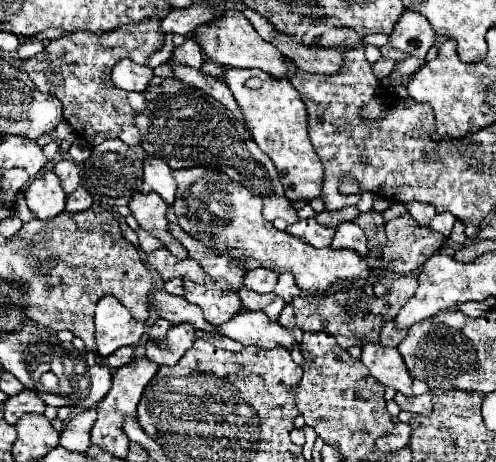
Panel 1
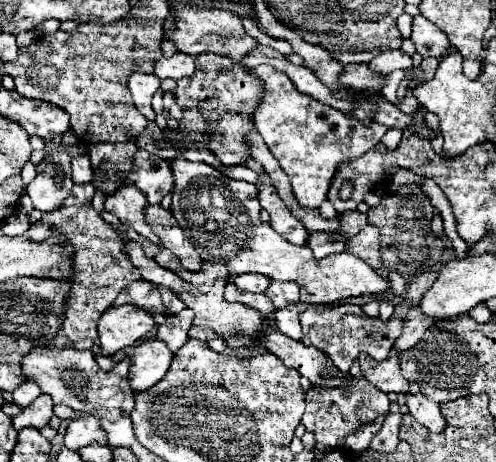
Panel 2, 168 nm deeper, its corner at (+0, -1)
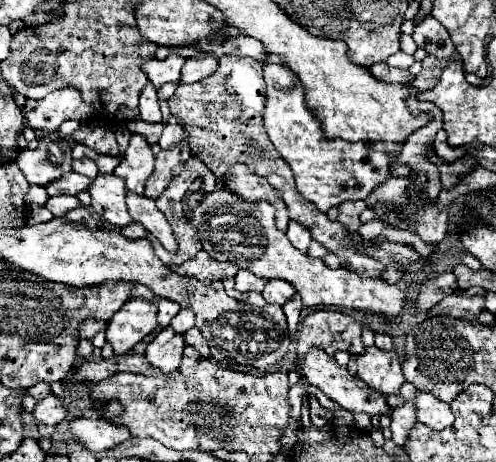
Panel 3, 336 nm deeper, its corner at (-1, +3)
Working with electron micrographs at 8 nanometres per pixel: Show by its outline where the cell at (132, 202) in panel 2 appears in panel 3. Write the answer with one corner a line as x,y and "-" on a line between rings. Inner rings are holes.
97,175
85,189
91,195
91,207
107,223
125,227
133,223
125,207
125,183
117,175

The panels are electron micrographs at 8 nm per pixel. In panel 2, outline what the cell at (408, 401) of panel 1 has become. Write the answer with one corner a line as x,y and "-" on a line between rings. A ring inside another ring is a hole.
408,393
406,395
406,407
408,407
410,415
416,421
420,421
424,427
428,427
430,431
436,431
438,433
438,431
442,431
446,427
446,421
440,415
438,403
426,399
422,393
416,393
416,395

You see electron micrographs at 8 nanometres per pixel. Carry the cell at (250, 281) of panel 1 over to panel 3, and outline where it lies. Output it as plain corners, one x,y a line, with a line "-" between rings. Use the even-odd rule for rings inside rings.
239,269
239,273
237,273
237,277
235,277
235,289
237,291
263,291
263,287
265,287
265,279
261,279
261,277
257,277
257,275
253,275
251,271
247,271
247,269

